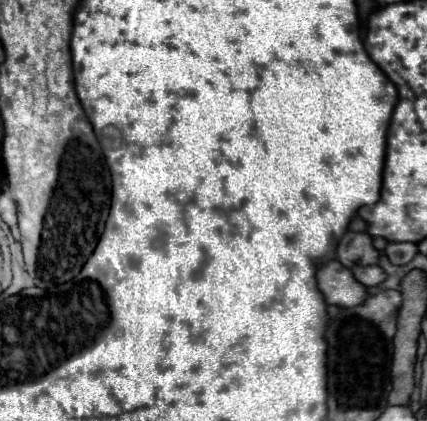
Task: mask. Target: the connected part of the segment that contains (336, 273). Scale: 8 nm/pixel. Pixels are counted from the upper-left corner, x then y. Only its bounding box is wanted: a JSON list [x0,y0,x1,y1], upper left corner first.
[316,261,366,307]

